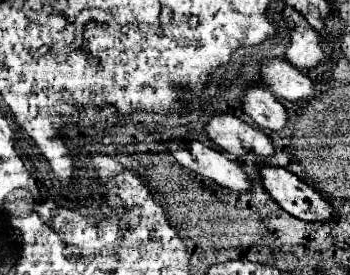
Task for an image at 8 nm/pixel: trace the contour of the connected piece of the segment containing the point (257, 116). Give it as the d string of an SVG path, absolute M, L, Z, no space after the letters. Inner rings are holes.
M251 84L243 90L241 108L259 126L269 130L281 130L287 122L287 112L283 104L261 84Z

